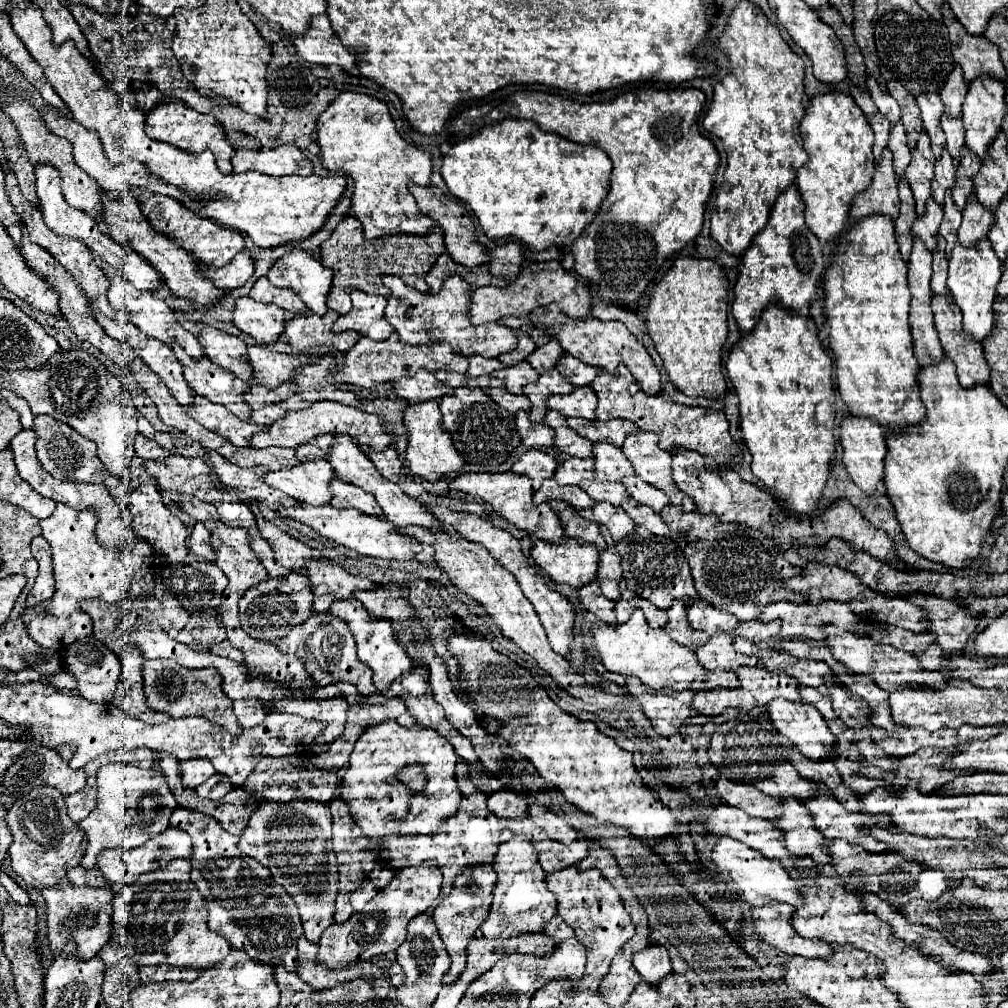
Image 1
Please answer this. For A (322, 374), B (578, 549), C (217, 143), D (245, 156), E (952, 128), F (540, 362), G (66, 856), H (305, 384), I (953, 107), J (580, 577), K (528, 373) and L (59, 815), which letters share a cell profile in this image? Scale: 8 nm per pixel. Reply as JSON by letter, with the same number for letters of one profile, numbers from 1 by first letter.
{"A":1,"B":2,"C":3,"D":4,"E":5,"F":6,"G":7,"H":1,"I":8,"J":2,"K":9,"L":7}

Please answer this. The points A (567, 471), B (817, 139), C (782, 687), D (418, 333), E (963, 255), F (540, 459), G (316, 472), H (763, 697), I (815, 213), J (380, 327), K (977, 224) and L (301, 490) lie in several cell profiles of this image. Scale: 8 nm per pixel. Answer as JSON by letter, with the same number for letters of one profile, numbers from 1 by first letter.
{"A":1,"B":2,"C":3,"D":4,"E":5,"F":6,"G":7,"H":3,"I":2,"J":8,"K":9,"L":7}

